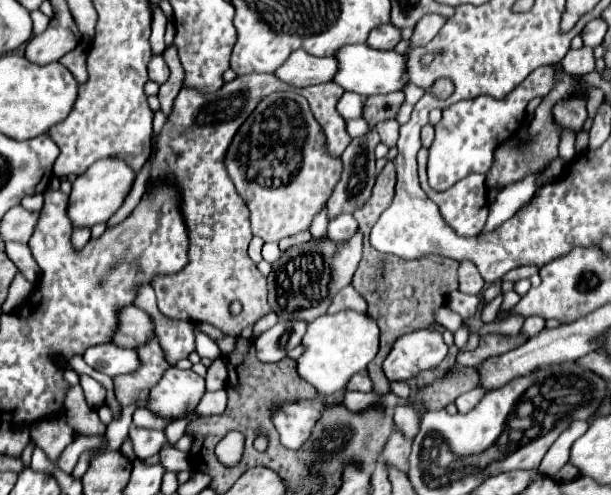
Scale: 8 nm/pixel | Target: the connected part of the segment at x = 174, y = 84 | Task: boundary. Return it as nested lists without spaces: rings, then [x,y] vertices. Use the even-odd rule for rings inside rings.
[[[174,45],[168,47],[162,55],[164,55],[164,59],[166,59],[168,67],[170,67],[170,77],[168,77],[166,83],[160,85],[158,99],[160,99],[162,111],[164,111],[166,119],[168,119],[170,107],[172,107],[176,95],[178,95],[180,89],[182,89],[182,63],[180,63],[180,59],[178,59],[178,53],[176,53],[176,47],[174,47]]]

